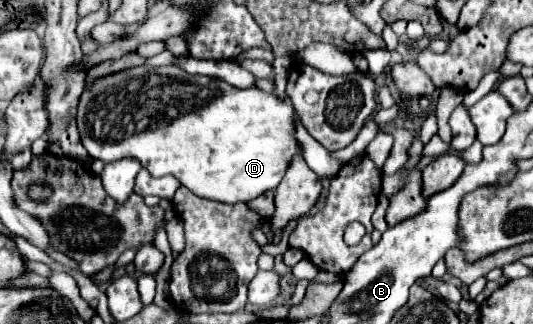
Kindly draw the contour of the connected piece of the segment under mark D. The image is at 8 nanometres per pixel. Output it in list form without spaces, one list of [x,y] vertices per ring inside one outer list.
[[[136,66],[136,68],[126,68],[126,70],[120,70],[120,72],[102,76],[98,80],[94,80],[90,86],[84,84],[82,98],[78,100],[78,112],[76,112],[76,124],[78,124],[80,140],[82,140],[82,144],[84,144],[90,158],[110,164],[110,162],[132,156],[132,158],[140,160],[140,164],[150,172],[150,176],[160,178],[160,176],[172,174],[172,176],[176,176],[180,180],[182,186],[190,188],[196,196],[226,202],[226,204],[250,202],[250,200],[258,198],[260,194],[264,194],[268,190],[274,190],[280,184],[280,180],[282,180],[282,176],[284,176],[284,172],[286,172],[286,168],[290,164],[290,158],[296,152],[300,152],[300,146],[294,140],[294,122],[296,122],[294,106],[290,102],[278,100],[274,94],[268,94],[268,92],[256,88],[256,86],[246,88],[246,90],[238,90],[238,88],[234,88],[234,86],[222,82],[222,80],[210,78],[210,76],[198,76],[198,74],[192,76],[192,74],[184,72],[178,66],[156,66],[156,68],[154,66]]]

